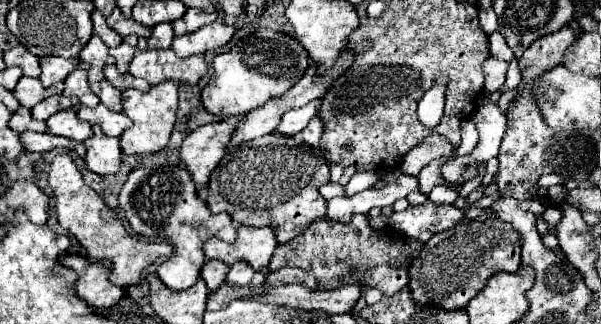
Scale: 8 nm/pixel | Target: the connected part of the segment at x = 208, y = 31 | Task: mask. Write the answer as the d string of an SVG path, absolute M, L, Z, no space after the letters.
M215 20L213 24L207 24L199 28L197 32L175 36L173 38L173 50L179 56L193 56L193 54L203 54L207 50L215 50L225 46L235 34L235 28Z

